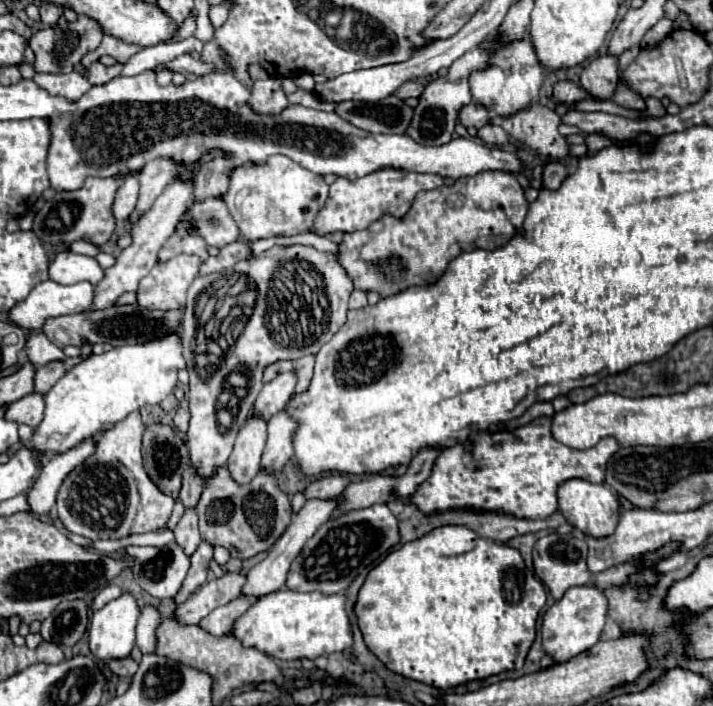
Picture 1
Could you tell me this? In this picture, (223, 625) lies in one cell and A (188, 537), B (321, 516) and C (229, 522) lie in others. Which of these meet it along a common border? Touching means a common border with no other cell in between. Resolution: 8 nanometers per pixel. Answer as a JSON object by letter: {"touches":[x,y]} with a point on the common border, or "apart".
{"A":"apart","B":{"touches":[250,594]},"C":"apart"}

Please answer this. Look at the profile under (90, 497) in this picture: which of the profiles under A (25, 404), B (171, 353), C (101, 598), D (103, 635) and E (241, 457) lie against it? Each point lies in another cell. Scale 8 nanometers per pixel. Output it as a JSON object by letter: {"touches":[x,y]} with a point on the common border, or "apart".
{"A":"apart","B":{"touches":[113,425]},"C":"apart","D":"apart","E":"apart"}

